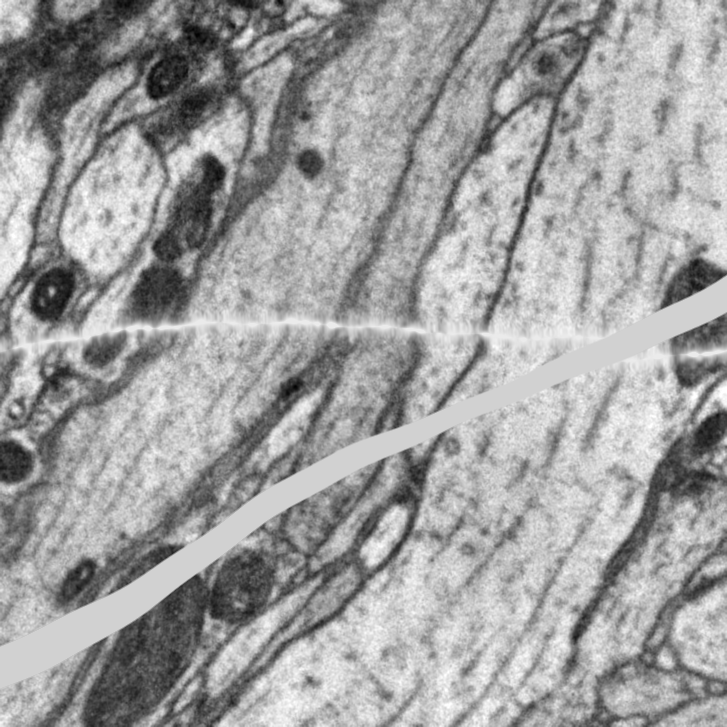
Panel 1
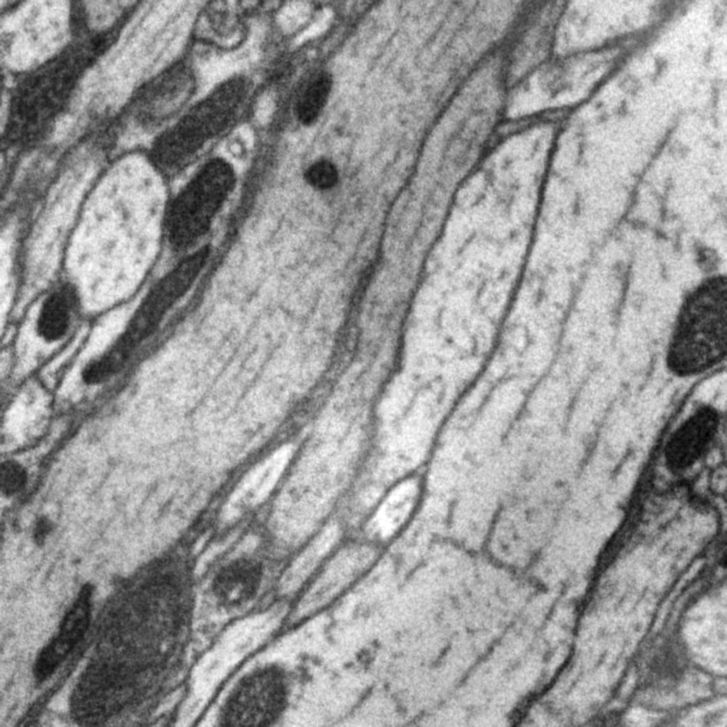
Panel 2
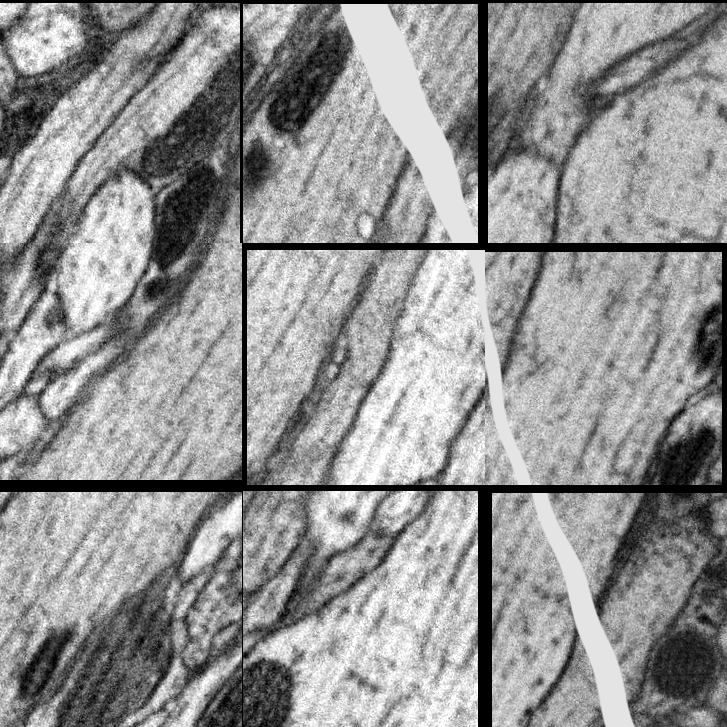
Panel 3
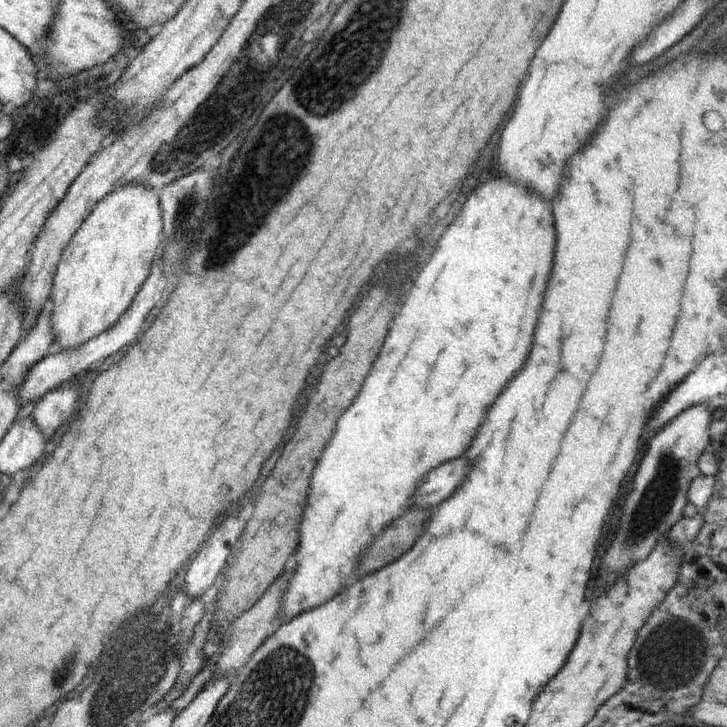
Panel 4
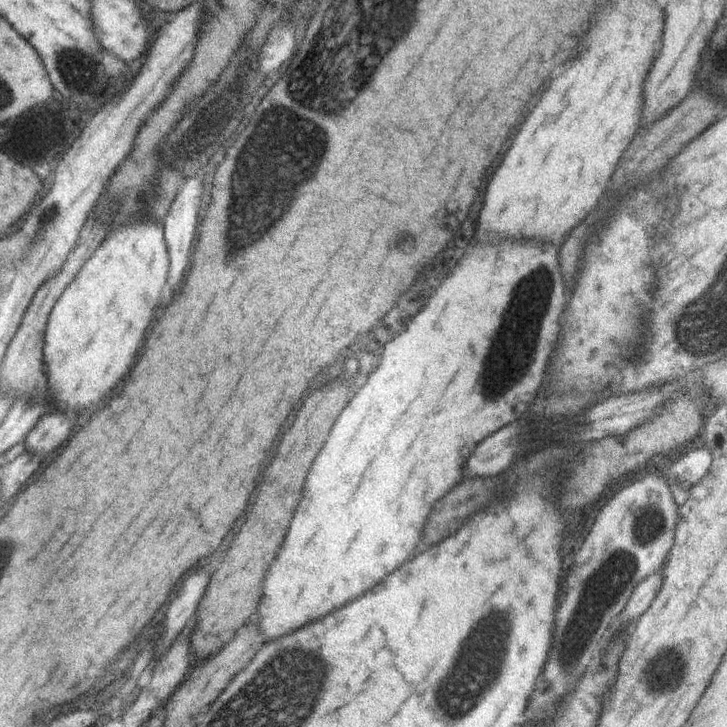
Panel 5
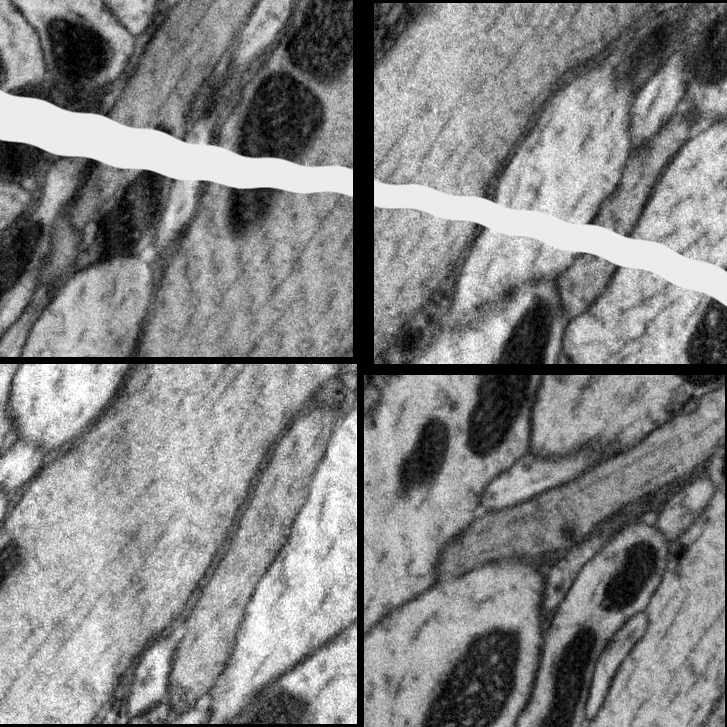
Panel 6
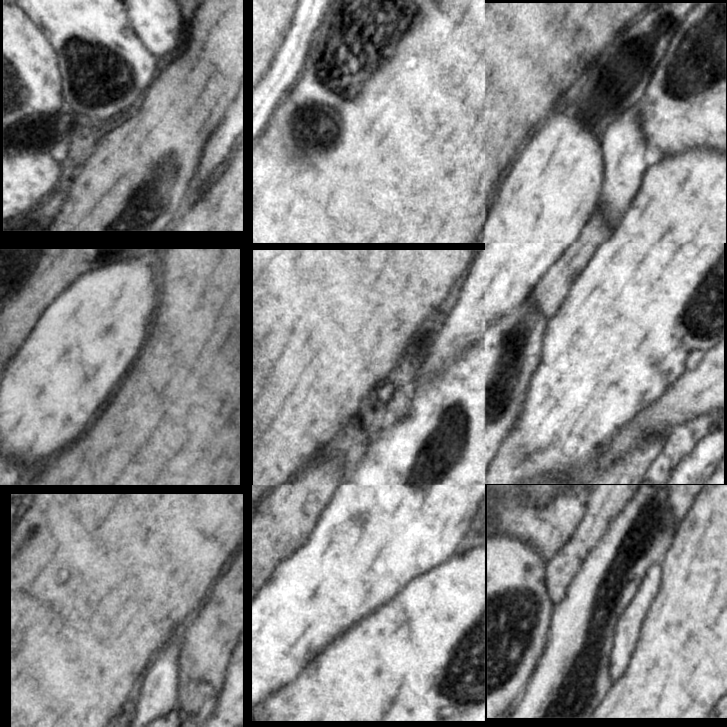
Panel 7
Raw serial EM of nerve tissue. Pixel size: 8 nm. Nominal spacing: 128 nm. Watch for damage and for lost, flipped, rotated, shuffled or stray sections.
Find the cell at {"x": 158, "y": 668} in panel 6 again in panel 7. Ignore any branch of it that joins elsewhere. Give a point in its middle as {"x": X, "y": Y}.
{"x": 159, "y": 697}

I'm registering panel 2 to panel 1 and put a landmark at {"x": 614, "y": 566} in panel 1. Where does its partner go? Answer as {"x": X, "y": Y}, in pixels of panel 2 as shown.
{"x": 605, "y": 558}

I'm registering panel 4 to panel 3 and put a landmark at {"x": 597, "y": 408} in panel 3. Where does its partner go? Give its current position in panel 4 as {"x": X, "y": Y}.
{"x": 596, "y": 399}

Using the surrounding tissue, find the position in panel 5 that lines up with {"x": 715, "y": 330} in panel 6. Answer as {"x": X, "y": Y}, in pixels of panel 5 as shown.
{"x": 699, "y": 314}

